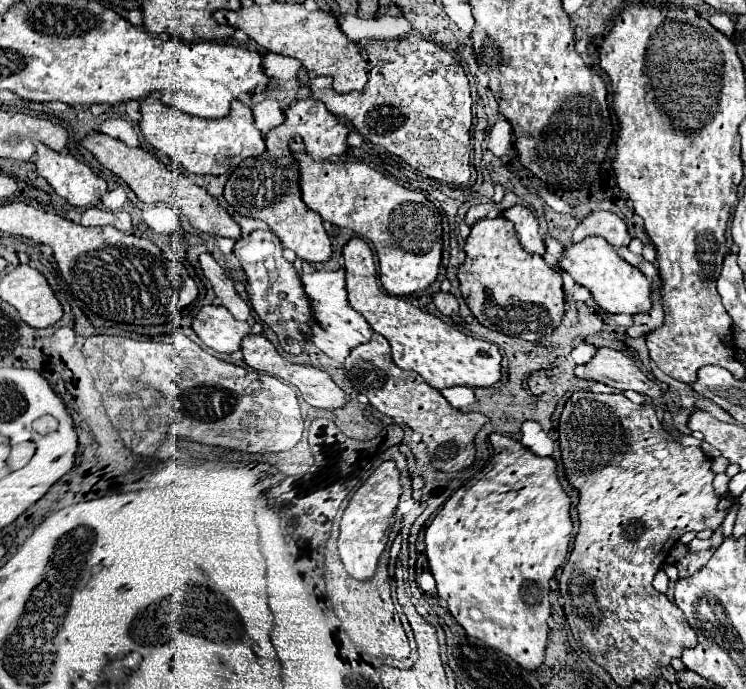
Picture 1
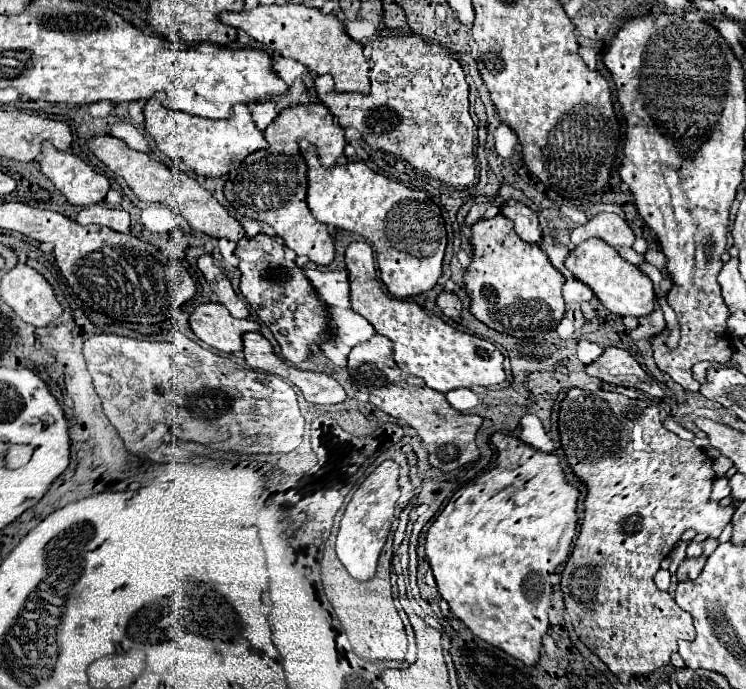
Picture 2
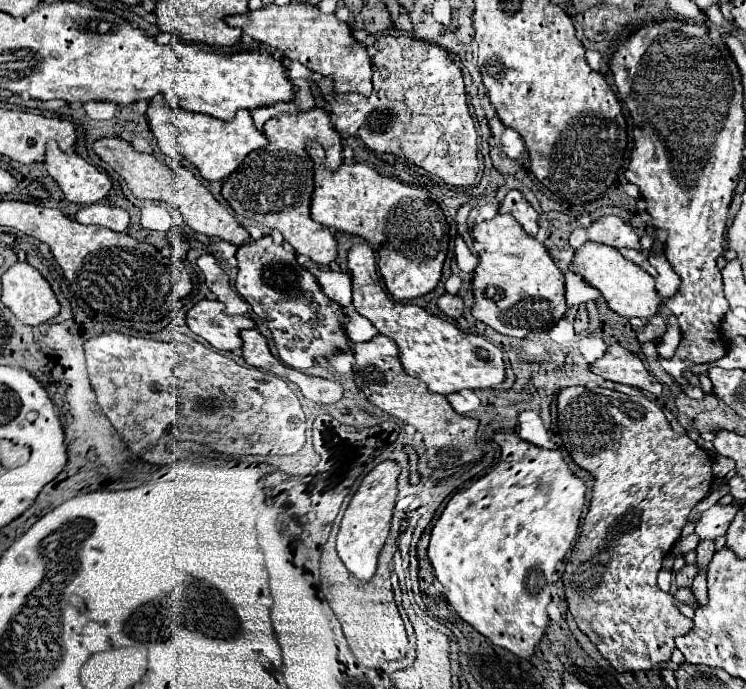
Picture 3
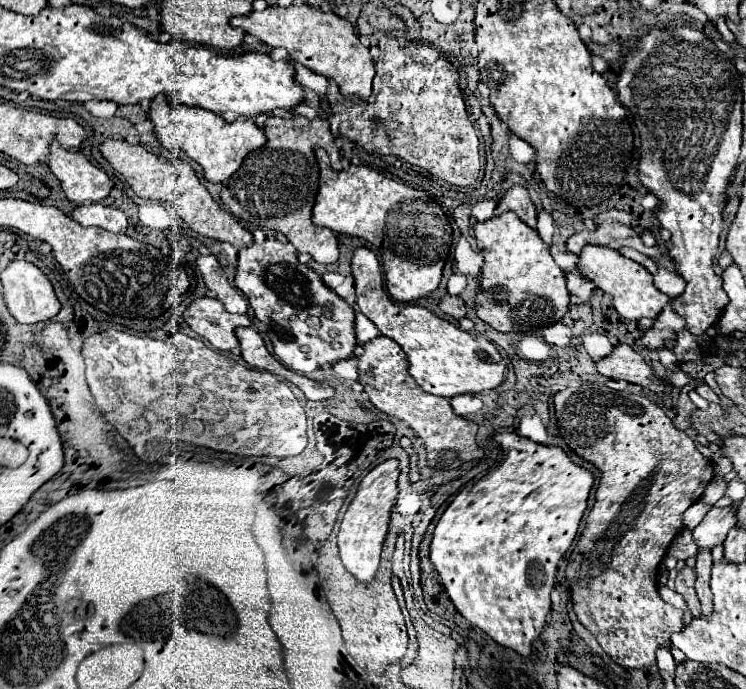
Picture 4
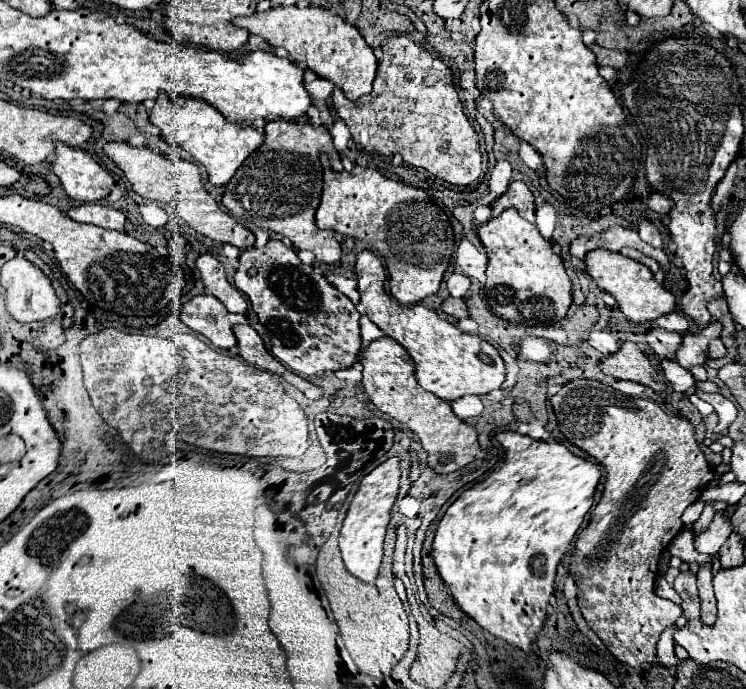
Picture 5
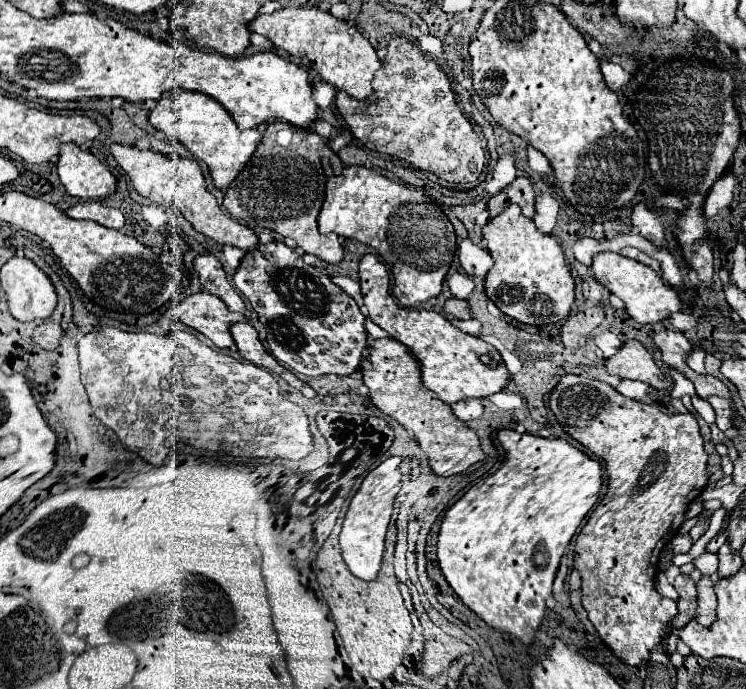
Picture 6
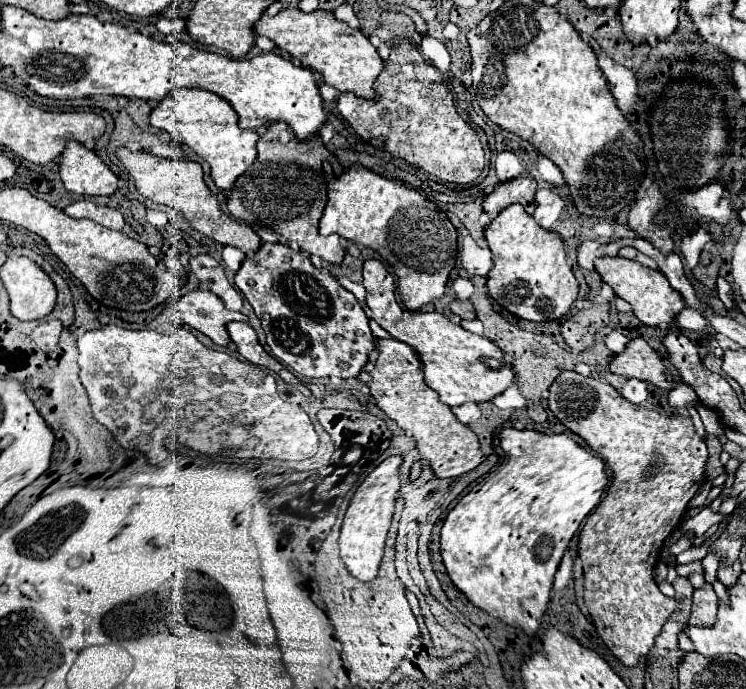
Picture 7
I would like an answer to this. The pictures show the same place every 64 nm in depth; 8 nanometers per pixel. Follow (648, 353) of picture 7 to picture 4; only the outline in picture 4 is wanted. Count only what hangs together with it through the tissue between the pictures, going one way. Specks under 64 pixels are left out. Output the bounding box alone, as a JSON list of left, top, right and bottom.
[596,344,666,392]

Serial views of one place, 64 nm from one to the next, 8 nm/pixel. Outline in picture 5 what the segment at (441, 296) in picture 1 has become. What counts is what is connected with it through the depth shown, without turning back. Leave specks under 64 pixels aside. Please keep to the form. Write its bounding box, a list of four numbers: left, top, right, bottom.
[442,298,468,320]

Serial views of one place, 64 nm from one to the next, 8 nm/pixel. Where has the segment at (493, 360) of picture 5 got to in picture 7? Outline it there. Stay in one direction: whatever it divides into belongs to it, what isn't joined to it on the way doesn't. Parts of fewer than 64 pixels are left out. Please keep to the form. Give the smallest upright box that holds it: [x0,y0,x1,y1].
[364,260,514,406]

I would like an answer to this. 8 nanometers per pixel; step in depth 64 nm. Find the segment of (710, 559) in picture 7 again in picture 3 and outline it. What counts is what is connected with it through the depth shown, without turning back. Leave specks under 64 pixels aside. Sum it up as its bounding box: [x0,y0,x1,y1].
[672,534,698,556]

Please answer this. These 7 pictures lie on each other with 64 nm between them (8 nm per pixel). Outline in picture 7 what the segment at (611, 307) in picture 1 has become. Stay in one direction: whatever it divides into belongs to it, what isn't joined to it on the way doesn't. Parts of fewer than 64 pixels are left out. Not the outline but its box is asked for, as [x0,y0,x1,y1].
[596,256,686,326]

